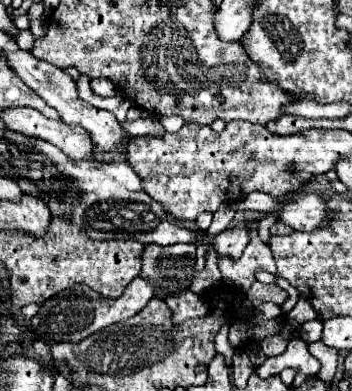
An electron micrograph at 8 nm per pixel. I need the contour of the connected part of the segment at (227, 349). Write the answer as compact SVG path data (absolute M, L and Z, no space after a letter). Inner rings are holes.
M227 319L215 337L215 350L225 357L227 366L230 368L232 366L232 358L235 354L235 349L228 341L229 326L230 321Z

